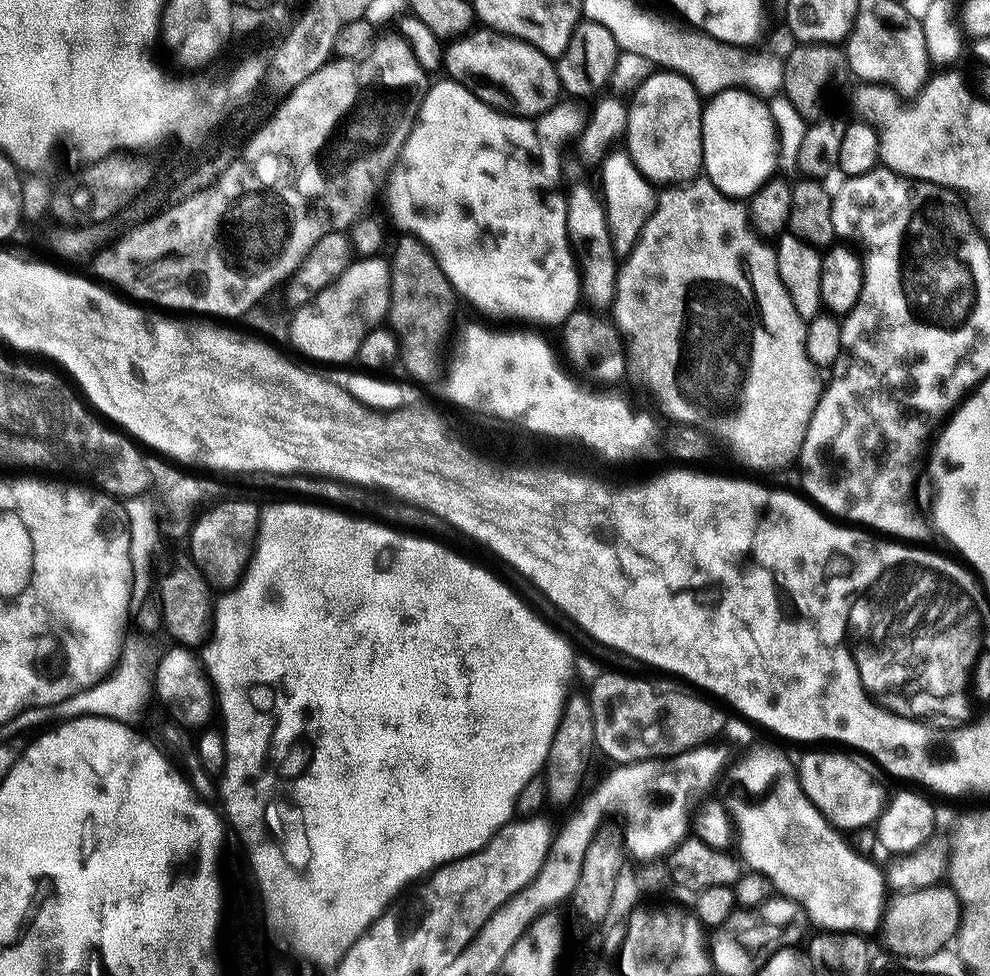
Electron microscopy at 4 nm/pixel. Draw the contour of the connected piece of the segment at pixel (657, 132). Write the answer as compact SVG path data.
M652 70L628 104L626 151L645 178L656 186L675 186L691 180L704 163L700 117L702 97L682 73Z

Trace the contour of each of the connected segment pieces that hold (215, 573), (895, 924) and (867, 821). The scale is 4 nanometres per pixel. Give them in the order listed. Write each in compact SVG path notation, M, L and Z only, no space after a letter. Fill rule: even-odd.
M221 499L205 507L196 524L191 525L192 540L191 563L200 569L209 585L216 590L235 588L252 558L252 549L256 547L256 533L260 530L259 507L255 508L248 500ZM220 588L220 589L219 589Z
M935 884L922 890L902 892L887 901L882 933L888 948L896 956L929 956L943 952L957 939L960 930L961 901L950 886Z
M832 751L836 752L808 752L801 758L800 764L798 760L800 785L806 794L806 798L810 798L812 805L814 805L815 808L832 823L832 827L837 830L845 830L844 828L848 828L847 830L855 830L875 825L876 821L880 819L880 815L884 813L884 805L886 803L884 788L880 785L879 778L876 777L877 769L873 767L867 759L861 758L851 751Z

